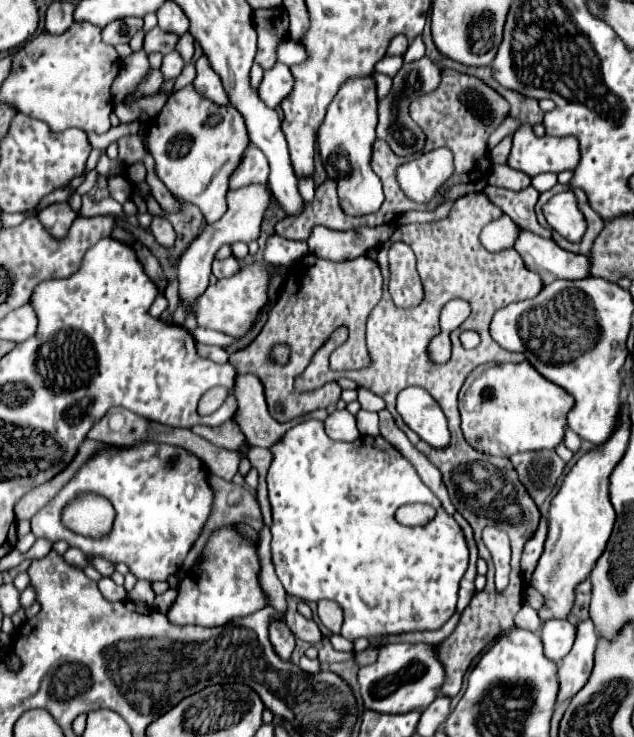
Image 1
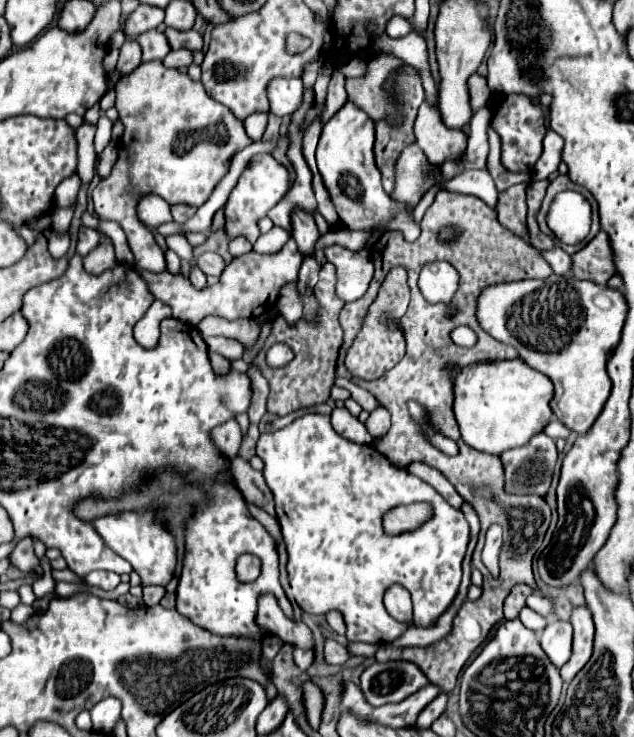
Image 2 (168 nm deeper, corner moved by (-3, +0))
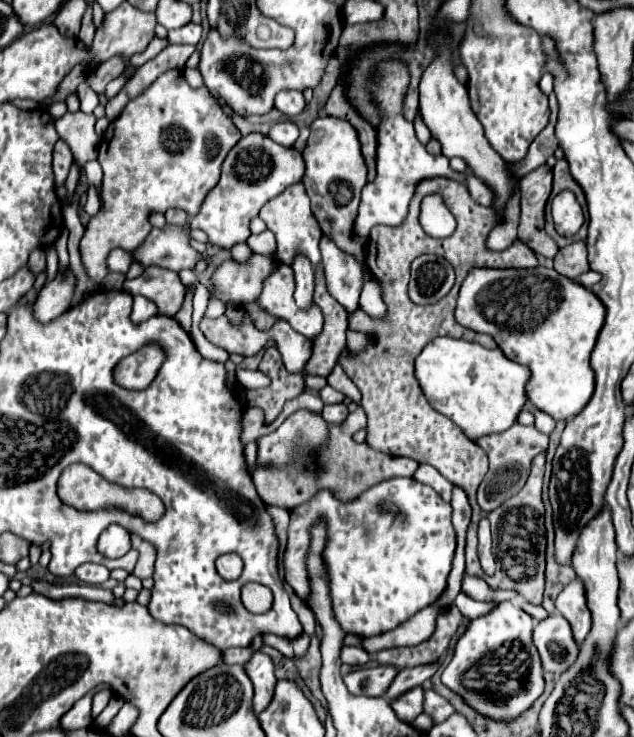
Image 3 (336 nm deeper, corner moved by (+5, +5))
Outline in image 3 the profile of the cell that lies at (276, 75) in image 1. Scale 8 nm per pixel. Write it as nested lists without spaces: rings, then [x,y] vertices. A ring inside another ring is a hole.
[[[282,91],[276,97],[276,109],[280,109],[288,117],[296,117],[306,107],[306,101],[300,91]]]

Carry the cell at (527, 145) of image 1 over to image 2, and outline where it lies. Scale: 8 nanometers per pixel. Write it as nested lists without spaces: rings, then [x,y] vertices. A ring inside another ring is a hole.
[[[510,94],[506,98],[500,98],[492,126],[502,138],[502,166],[510,172],[530,172],[536,160],[542,156],[542,140],[546,134],[542,108],[528,96]]]

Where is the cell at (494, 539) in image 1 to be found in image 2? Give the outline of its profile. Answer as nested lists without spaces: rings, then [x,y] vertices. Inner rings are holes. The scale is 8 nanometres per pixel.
[[[492,524],[486,532],[486,546],[482,552],[482,562],[486,564],[486,568],[490,570],[494,578],[498,578],[498,572],[500,572],[500,566],[498,566],[500,550],[502,550],[502,528],[498,524]]]

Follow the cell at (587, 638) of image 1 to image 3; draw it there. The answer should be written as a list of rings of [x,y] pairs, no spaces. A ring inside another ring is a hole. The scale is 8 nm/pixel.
[[[578,577],[560,591],[560,595],[556,597],[556,609],[572,625],[574,639],[578,643],[582,643],[584,637],[590,633],[592,615],[590,615],[590,609],[586,605],[586,589],[584,589],[584,583]]]

